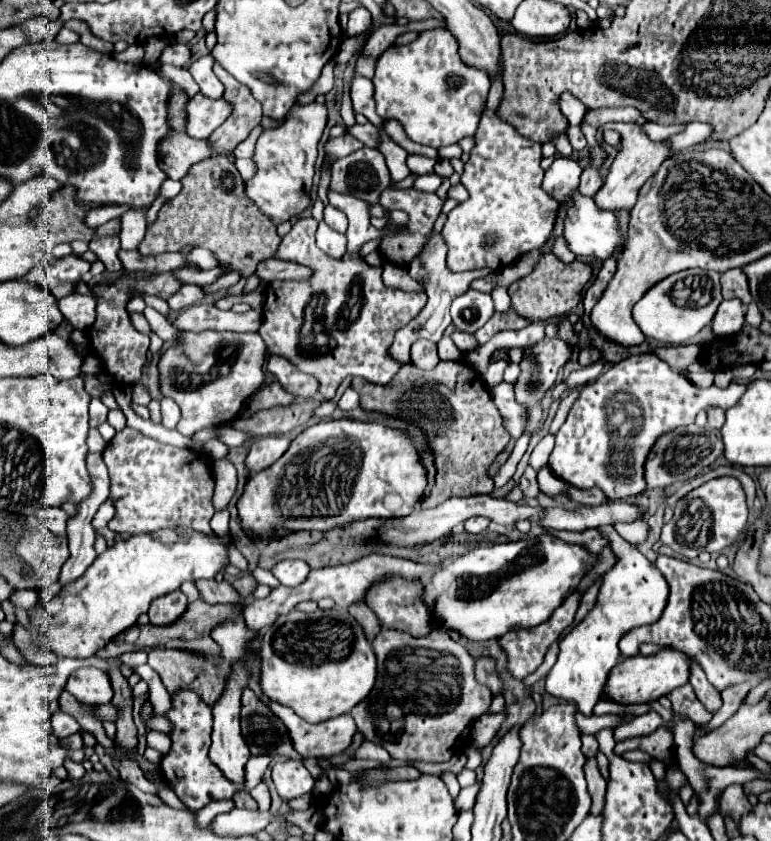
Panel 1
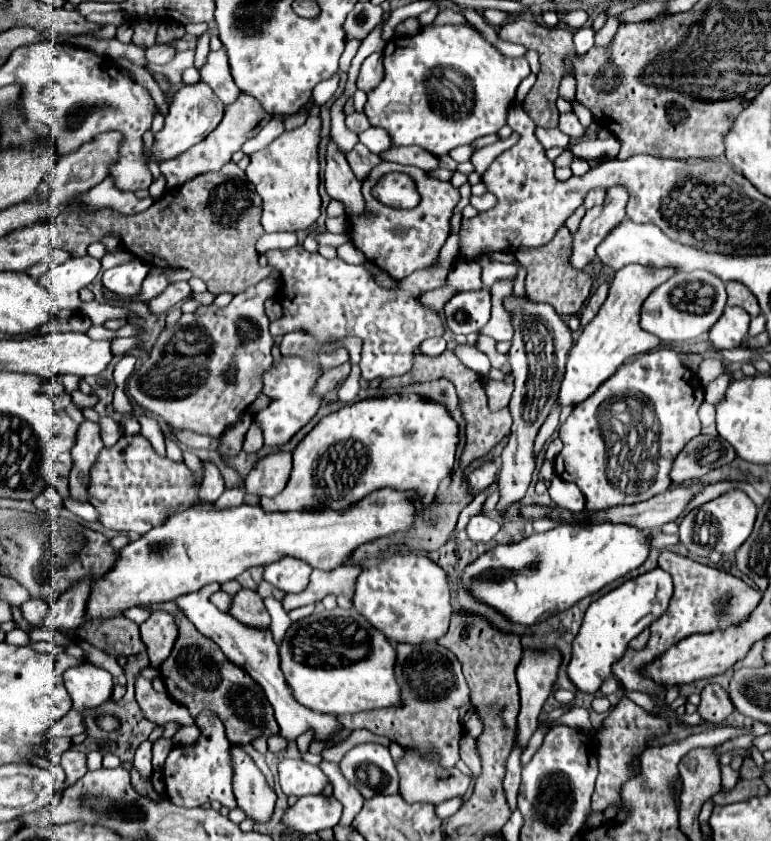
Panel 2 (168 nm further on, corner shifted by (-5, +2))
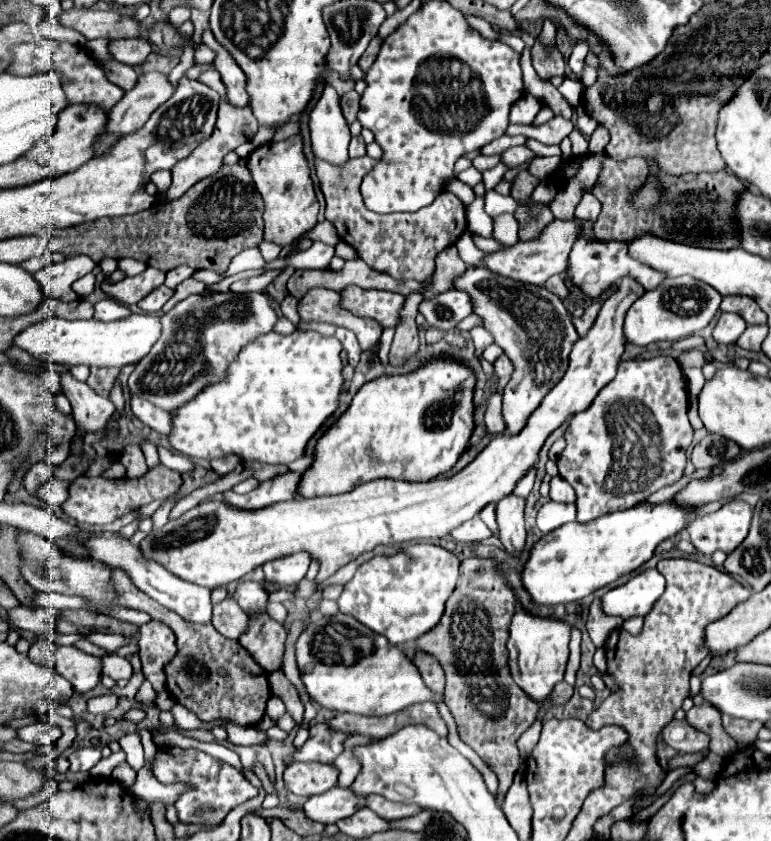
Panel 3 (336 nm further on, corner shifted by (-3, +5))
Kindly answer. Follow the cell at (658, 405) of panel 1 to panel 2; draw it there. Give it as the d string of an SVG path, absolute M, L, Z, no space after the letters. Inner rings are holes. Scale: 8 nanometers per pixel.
M656 347L650 353L628 359L590 397L574 405L572 413L562 423L560 439L564 447L556 457L556 475L564 481L576 483L582 489L590 511L646 501L672 485L668 477L670 463L694 435L700 435L698 409L702 403L704 389L696 379L696 373L680 363L674 349Z

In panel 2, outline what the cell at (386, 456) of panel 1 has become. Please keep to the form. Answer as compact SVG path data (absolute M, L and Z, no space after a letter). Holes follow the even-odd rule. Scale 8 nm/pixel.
M402 393L402 395L386 395L372 397L352 405L342 407L336 413L322 417L316 427L298 443L294 449L294 467L286 489L276 497L260 497L260 505L264 511L320 511L332 509L342 511L356 501L364 499L372 491L394 487L394 491L418 493L420 501L430 503L440 481L450 473L454 465L458 445L458 425L450 419L446 409L438 403L430 403L420 395Z

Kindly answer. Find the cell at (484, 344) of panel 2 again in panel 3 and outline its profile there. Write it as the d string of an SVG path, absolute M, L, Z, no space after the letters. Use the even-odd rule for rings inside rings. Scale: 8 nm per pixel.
M505 354L500 356L493 363L493 366L494 366L495 373L499 378L510 377L514 370L514 366L512 362L510 362L510 359Z

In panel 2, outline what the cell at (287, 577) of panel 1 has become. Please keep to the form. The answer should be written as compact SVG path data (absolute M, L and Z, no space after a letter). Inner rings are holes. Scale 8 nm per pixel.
M284 557L266 565L264 579L286 593L300 593L308 585L310 573L312 573L312 567L306 561Z

